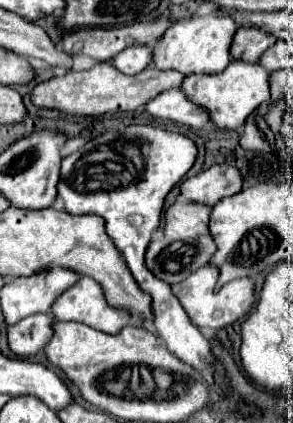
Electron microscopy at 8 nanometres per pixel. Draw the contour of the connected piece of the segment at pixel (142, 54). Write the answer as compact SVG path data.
M135 45L135 47L127 47L123 49L123 53L119 53L111 65L125 73L125 75L137 75L141 73L145 67L151 65L151 47L153 45Z

